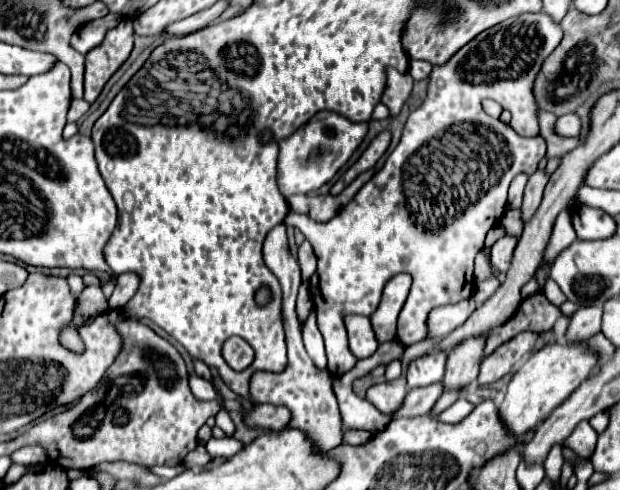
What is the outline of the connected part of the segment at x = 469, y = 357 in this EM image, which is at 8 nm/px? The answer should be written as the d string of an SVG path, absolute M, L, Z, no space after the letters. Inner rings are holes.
M481 334L475 338L467 338L449 350L445 378L443 378L445 388L465 388L477 380L479 364L485 358L483 354L485 342L487 334Z

